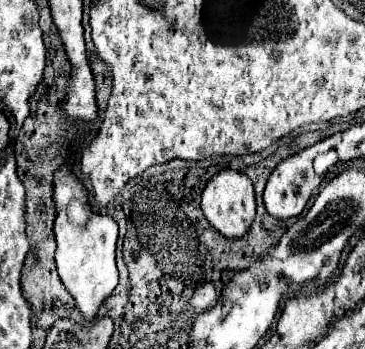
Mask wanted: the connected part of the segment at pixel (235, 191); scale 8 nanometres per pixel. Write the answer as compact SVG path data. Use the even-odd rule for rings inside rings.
M224 169L224 171L216 173L202 191L202 211L204 211L204 217L208 219L208 223L216 231L220 231L224 237L238 239L238 237L246 235L254 221L254 215L256 215L252 181L244 173L232 171L232 169Z

